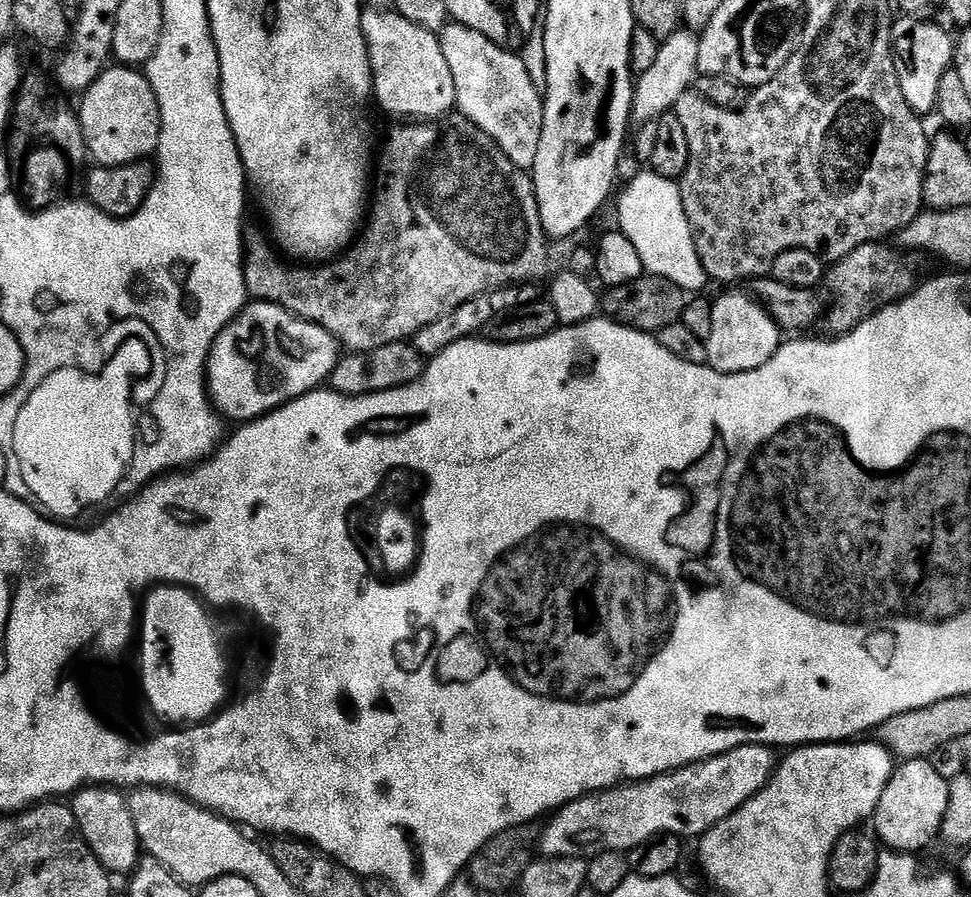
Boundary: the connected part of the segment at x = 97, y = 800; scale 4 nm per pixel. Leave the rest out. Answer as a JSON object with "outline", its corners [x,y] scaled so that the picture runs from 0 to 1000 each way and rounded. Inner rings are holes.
{"outline":[[[88,876],[73,889],[72,900],[84,925],[84,934],[89,934],[93,948],[97,948],[107,969],[113,974],[139,972],[146,958],[146,946],[142,925],[138,925],[138,912],[134,912],[131,886],[117,878]]]}

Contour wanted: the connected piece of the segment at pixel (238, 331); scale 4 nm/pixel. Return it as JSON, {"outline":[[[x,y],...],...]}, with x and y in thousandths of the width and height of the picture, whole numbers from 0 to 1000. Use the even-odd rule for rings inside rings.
{"outline":[[[256,337],[251,340],[251,343],[245,351],[234,361],[229,368],[229,372],[225,372],[225,377],[220,381],[220,386],[214,396],[214,440],[218,444],[218,453],[227,460],[232,469],[238,470],[254,470],[265,468],[268,464],[273,464],[274,460],[288,455],[291,450],[298,450],[301,446],[306,446],[308,441],[313,441],[317,437],[326,436],[331,431],[330,428],[339,423],[344,412],[344,408],[350,401],[352,389],[342,373],[335,366],[326,361],[320,361],[317,357],[313,357],[310,352],[305,352],[301,348],[297,348],[290,341],[285,339],[273,339],[271,337]]]}

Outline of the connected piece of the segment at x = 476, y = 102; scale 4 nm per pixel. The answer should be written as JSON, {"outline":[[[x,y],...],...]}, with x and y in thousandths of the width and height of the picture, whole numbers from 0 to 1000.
{"outline":[[[462,25],[452,37],[455,60],[459,60],[459,70],[463,74],[463,82],[468,82],[468,100],[470,101],[470,120],[473,128],[479,129],[482,137],[490,138],[529,181],[529,185],[546,190],[550,185],[550,176],[554,176],[554,158],[558,158],[558,136],[560,135],[560,107],[552,99],[544,76],[535,67],[530,57],[514,54],[505,42],[492,38],[492,33],[484,33],[480,29]]]}

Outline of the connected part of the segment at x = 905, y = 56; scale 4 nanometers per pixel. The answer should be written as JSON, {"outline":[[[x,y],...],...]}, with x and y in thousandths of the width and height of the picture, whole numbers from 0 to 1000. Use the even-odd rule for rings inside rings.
{"outline":[[[927,20],[919,29],[919,61],[923,64],[925,96],[929,96],[929,109],[944,127],[959,126],[966,109],[966,95],[970,82],[982,71],[982,40],[967,31],[960,22]]]}

